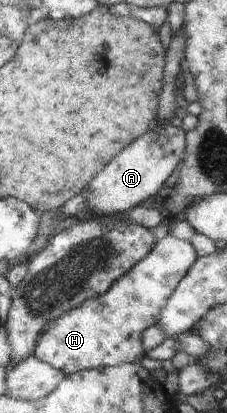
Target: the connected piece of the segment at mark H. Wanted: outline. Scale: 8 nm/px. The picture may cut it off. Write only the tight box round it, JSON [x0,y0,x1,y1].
[32,234,198,376]

